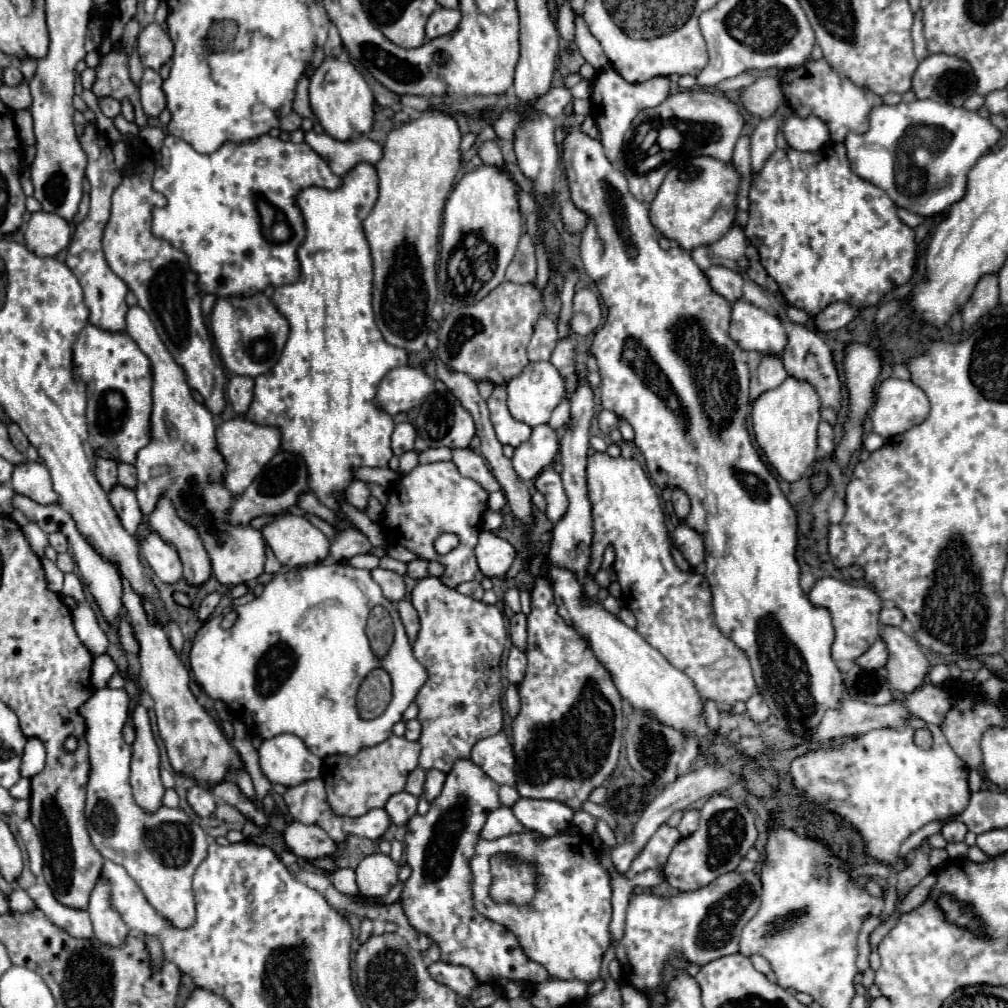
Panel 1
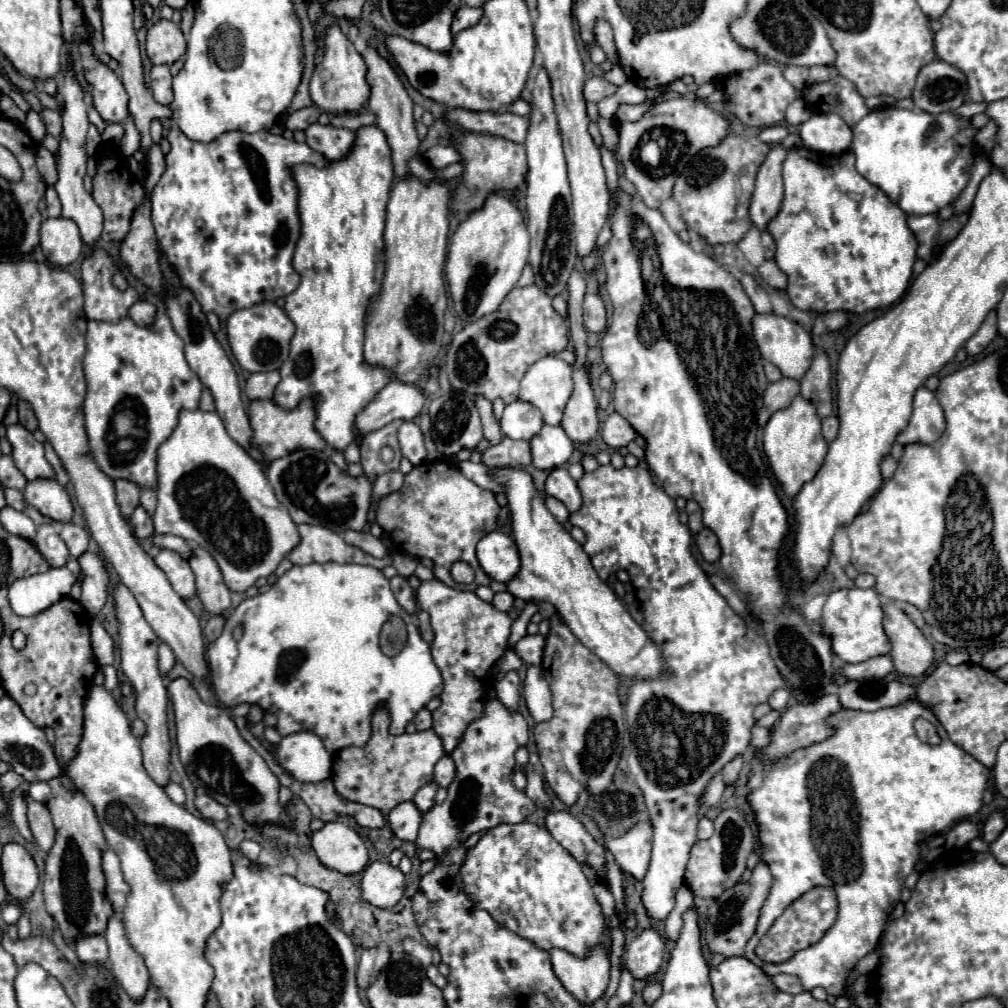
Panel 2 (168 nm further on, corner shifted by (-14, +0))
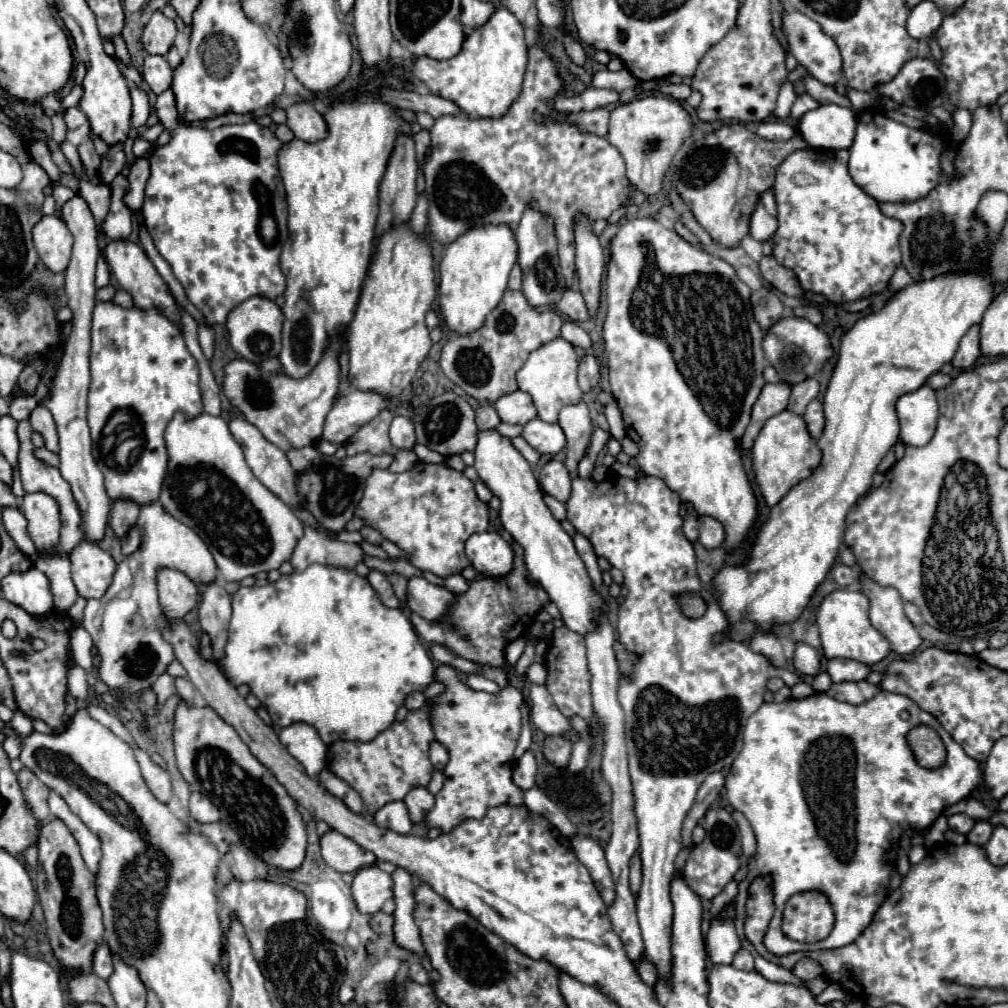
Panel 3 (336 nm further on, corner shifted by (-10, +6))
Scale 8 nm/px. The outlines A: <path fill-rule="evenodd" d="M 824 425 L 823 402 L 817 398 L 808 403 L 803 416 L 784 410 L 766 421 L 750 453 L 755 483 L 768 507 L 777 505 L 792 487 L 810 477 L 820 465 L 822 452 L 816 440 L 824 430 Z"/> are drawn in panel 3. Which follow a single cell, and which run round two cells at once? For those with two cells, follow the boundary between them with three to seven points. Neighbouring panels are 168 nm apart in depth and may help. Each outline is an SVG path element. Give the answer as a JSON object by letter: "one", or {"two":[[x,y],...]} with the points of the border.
{"A":{"two":[[803,416],[807,432],[815,440]]}}

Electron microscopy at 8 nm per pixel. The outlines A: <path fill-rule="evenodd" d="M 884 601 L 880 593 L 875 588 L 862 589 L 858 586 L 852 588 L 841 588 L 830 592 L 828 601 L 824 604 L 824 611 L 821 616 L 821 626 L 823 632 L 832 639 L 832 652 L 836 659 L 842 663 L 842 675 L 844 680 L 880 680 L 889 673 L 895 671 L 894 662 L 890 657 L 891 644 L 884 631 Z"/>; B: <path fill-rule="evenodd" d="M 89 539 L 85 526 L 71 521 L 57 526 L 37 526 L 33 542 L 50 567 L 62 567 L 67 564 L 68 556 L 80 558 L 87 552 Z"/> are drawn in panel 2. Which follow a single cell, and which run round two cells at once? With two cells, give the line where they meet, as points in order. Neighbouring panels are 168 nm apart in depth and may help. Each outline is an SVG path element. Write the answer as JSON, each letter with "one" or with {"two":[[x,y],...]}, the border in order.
{"A":{"two":[[888,654],[872,656],[860,662],[842,664]]},"B":{"two":[[60,525],[58,528],[59,536],[70,555]]}}

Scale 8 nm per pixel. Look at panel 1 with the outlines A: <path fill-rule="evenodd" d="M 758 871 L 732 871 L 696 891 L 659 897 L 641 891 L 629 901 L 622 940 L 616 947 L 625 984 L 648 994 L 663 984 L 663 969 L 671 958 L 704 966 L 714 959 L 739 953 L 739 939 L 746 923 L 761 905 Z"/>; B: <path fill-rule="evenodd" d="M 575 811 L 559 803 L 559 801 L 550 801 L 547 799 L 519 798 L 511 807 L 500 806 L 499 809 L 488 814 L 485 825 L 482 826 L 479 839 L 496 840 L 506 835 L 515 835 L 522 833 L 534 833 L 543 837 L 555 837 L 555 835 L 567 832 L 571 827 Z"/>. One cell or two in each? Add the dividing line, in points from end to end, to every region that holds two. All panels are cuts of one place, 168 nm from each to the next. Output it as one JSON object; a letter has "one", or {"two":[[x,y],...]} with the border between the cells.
{"A":"one","B":{"two":[[512,808],[513,814],[532,832]]}}

